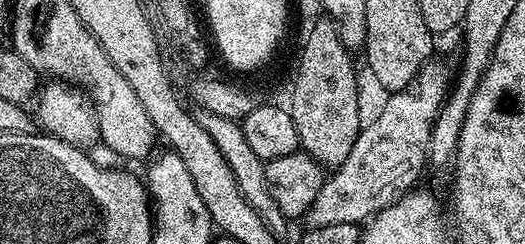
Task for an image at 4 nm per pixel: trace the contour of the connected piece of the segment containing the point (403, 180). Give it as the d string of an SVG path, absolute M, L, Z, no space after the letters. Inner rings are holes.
M437 61L426 62L408 88L386 97L389 99L382 104L373 123L370 126L368 123L355 140L355 148L351 148L347 160L334 169L312 201L305 215L311 228L364 223L420 183L417 181L427 167L433 122L437 119L451 84L448 77L445 79L444 64Z

